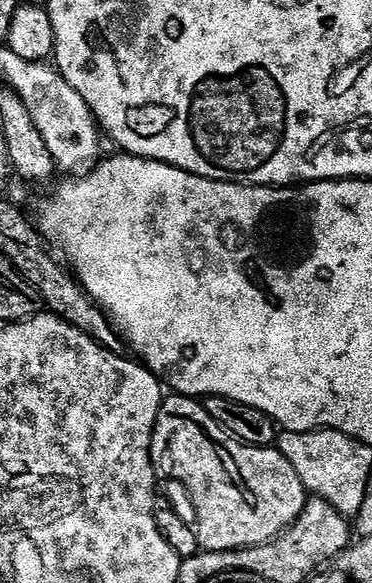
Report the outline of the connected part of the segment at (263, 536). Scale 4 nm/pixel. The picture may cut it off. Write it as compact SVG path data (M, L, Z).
M172 393L161 403L158 421L154 425L154 433L152 434L152 464L156 466L157 476L164 478L165 475L166 478L173 479L174 482L184 486L184 491L188 494L193 509L196 510L194 526L201 551L241 551L247 547L261 547L262 544L268 543L271 539L277 539L299 517L304 504L310 498L308 492L304 490L298 473L294 473L294 465L290 465L290 461L286 461L286 457L282 457L282 453L275 446L251 447L242 440L235 439L229 431L222 429L222 425L218 425L218 421L214 421L214 417L210 417L210 413L206 413L203 402L187 395Z

